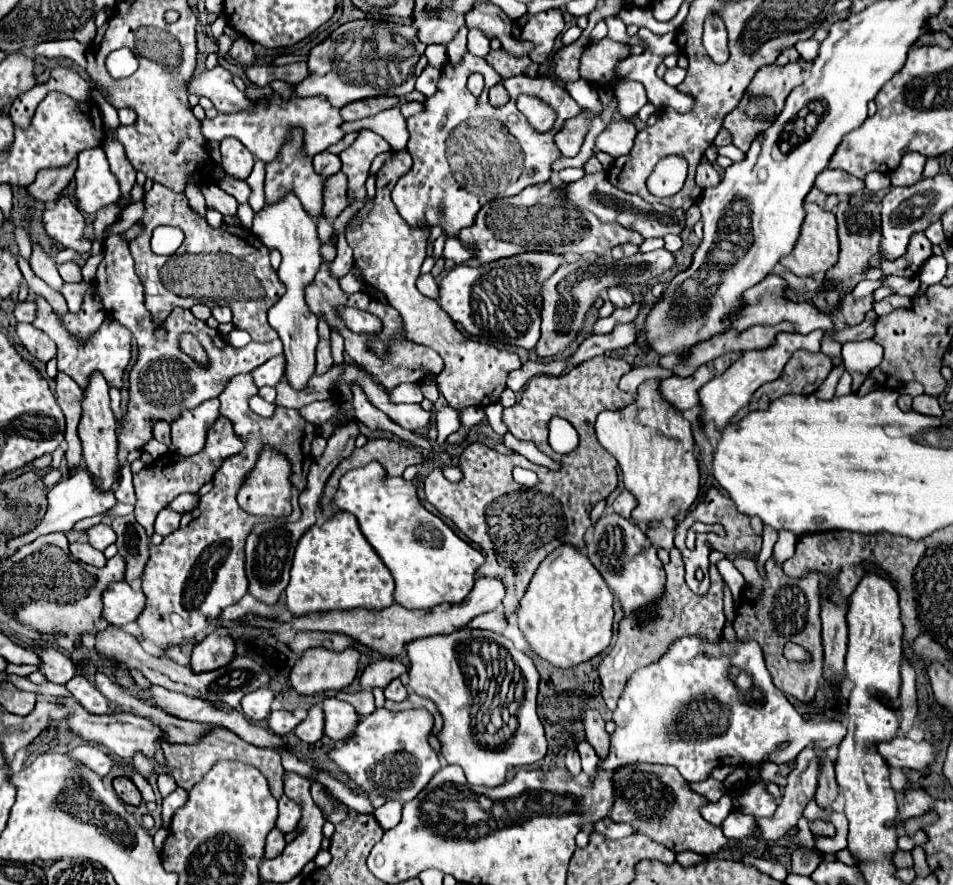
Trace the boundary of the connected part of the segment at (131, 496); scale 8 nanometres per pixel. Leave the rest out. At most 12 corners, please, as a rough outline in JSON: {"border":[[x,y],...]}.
{"border":[[129,464],[123,468],[123,480],[115,498],[123,504],[135,504]]}

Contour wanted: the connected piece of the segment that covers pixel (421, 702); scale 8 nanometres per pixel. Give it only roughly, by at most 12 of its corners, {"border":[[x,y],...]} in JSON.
{"border":[[415,692],[403,702],[385,702],[387,710],[427,708],[435,720],[441,720],[437,706]]}

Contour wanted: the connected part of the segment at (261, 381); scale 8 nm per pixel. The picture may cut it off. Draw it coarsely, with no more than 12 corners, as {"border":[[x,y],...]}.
{"border":[[285,358],[267,360],[251,372],[253,384],[275,386],[285,370]]}

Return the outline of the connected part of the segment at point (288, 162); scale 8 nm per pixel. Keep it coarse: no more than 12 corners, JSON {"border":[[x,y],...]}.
{"border":[[293,130],[277,162],[265,166],[265,198],[295,192],[305,210],[321,216],[323,178],[301,154]]}

